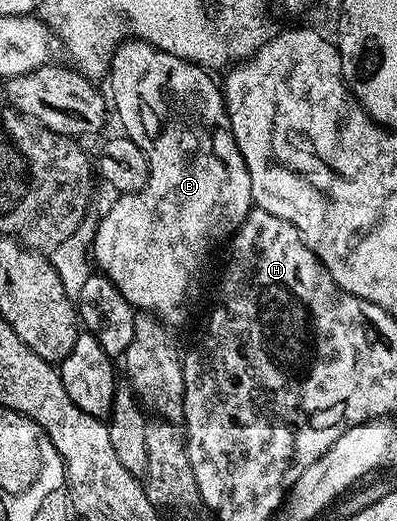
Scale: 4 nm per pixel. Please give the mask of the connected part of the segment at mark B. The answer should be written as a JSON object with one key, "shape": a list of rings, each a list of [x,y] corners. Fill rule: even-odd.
{"shape":[[[126,40],[125,43],[119,45],[113,52],[113,61],[109,64],[107,73],[112,107],[113,104],[117,107],[117,116],[121,119],[122,126],[125,127],[122,128],[124,135],[128,136],[131,142],[135,142],[135,146],[139,146],[139,150],[145,152],[145,157],[149,163],[149,177],[141,191],[118,195],[117,201],[106,210],[105,217],[96,221],[97,233],[93,236],[91,256],[96,267],[97,264],[101,267],[98,269],[120,290],[123,298],[127,298],[127,302],[132,304],[134,309],[151,312],[154,316],[158,316],[164,324],[170,326],[184,322],[185,315],[189,312],[189,299],[201,288],[201,271],[204,270],[205,263],[208,262],[209,255],[212,254],[217,240],[223,239],[224,236],[225,239],[232,237],[233,233],[241,227],[241,223],[245,221],[245,216],[250,208],[254,207],[253,195],[251,194],[251,174],[243,162],[243,154],[239,150],[237,140],[229,125],[229,115],[225,109],[222,89],[219,87],[218,81],[216,84],[209,76],[212,75],[200,64],[195,64],[193,61],[183,58],[175,58],[175,54],[167,54],[142,40]]]}

